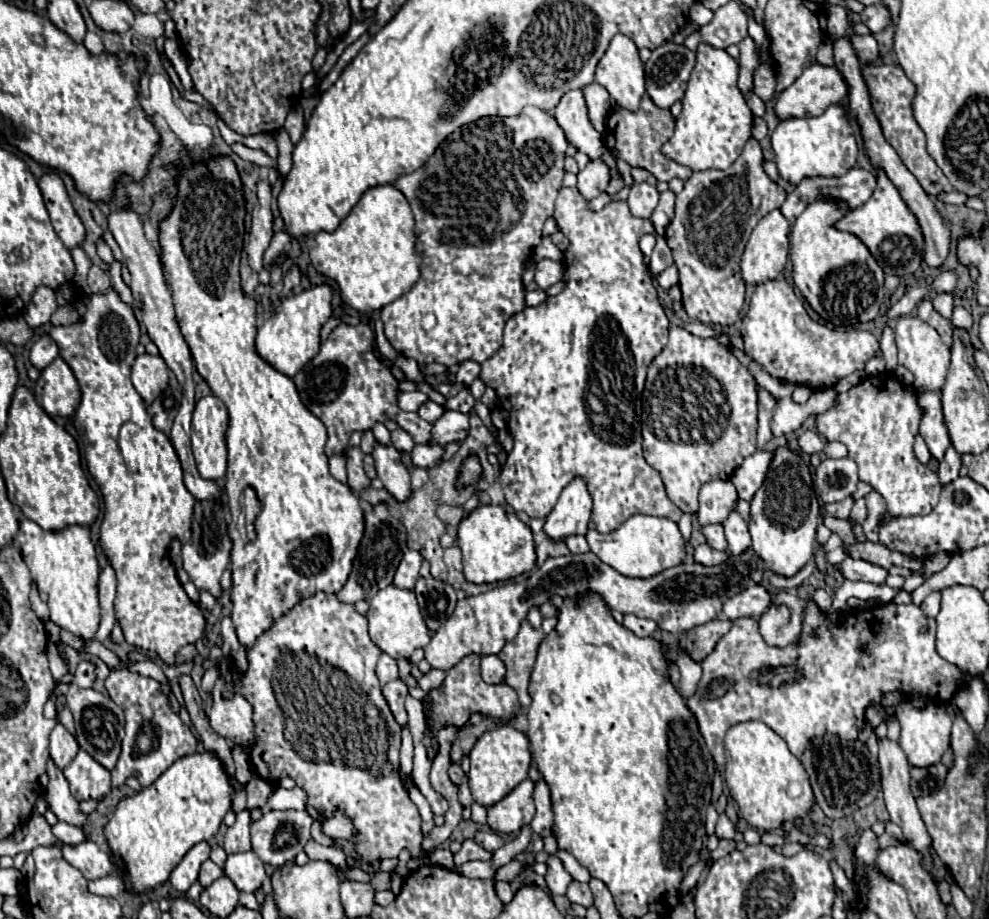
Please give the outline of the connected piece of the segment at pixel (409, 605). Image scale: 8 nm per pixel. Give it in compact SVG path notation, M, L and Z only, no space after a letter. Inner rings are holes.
M386 586L384 590L380 590L372 600L370 600L370 610L368 610L368 622L370 622L370 638L374 640L374 644L398 658L410 658L410 654L416 648L424 648L430 642L430 632L428 626L420 614L416 596L412 590L402 590L396 586Z

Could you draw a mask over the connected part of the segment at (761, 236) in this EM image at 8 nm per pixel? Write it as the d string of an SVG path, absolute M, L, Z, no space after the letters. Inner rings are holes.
M780 210L766 214L758 222L740 258L740 276L746 284L762 284L774 280L784 270L788 260L788 232L790 232L790 222L782 216Z

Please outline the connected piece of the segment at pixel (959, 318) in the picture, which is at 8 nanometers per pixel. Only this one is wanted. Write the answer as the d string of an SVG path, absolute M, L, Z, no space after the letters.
M956 306L956 308L954 308L954 314L952 314L952 318L950 318L950 324L952 324L954 328L964 328L964 330L968 330L968 328L972 326L972 314L970 314L968 310L964 310L962 306Z

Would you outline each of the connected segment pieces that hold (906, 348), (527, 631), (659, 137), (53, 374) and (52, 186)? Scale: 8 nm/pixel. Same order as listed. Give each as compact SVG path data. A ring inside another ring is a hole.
M902 316L896 322L894 334L898 346L898 364L906 366L914 374L914 388L918 392L926 390L940 392L950 366L950 348L940 340L938 332L934 332L934 328L930 328L926 322L922 322L916 316Z
M546 618L542 622L542 626L536 630L524 620L518 636L510 644L506 644L506 648L502 648L502 652L500 652L500 660L508 668L504 684L512 686L518 692L522 708L528 708L532 702L532 698L528 694L528 680L530 680L532 666L534 666L536 648L546 638L546 634L550 634L554 630L556 622L558 622L556 618Z
M644 94L638 112L626 112L624 108L612 110L608 124L606 124L606 132L604 132L604 142L610 150L616 150L616 152L612 152L616 158L624 160L630 166L642 166L642 168L650 170L656 176L656 180L664 180L664 182L670 182L672 178L688 180L692 176L692 170L674 160L668 160L660 152L662 144L672 136L672 132L674 132L674 118L672 118L670 110L658 108L650 100L650 96Z
M56 358L40 372L34 396L50 416L70 416L78 408L82 392L70 366L62 358Z
M44 174L38 180L38 186L44 196L46 210L50 214L50 220L52 220L52 226L54 226L58 238L70 250L80 246L86 238L86 232L84 232L84 224L80 222L78 214L74 212L74 208L70 204L64 182L56 174Z

